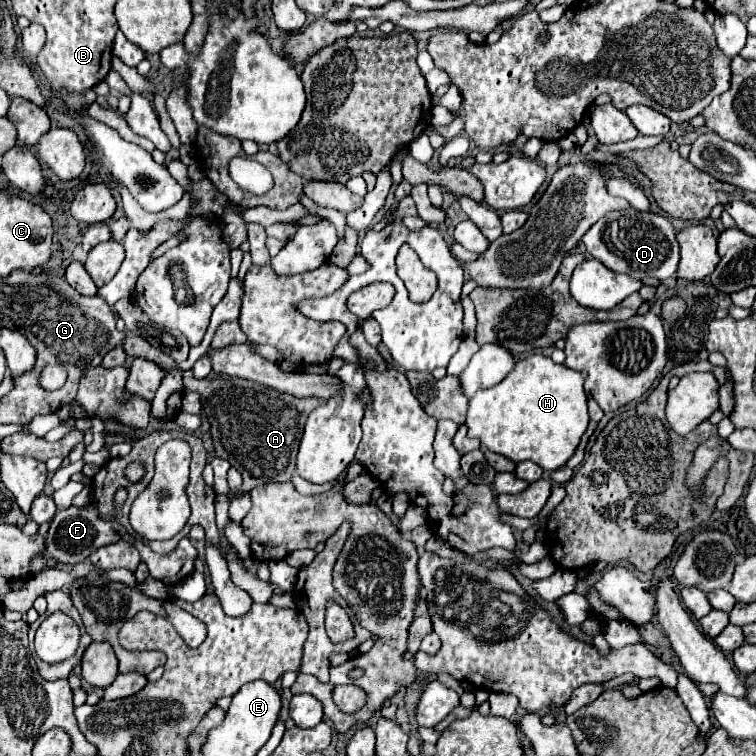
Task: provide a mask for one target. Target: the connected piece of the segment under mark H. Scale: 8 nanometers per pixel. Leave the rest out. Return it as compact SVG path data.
M542 354L528 356L500 384L478 390L470 398L468 436L478 438L484 448L512 462L532 460L544 470L558 470L572 458L590 420L582 386L582 372L554 364L552 358Z

